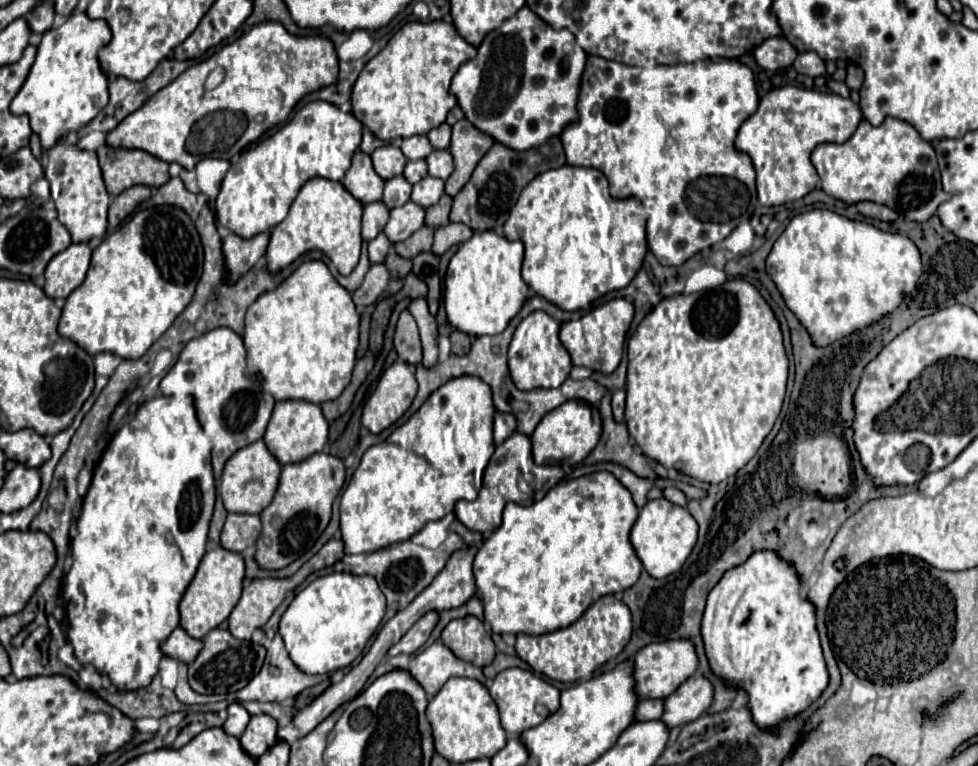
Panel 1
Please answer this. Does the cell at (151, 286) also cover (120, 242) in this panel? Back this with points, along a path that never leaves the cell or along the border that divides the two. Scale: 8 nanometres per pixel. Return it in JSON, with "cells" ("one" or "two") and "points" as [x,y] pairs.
{"cells":"one","points":[[133,248]]}

